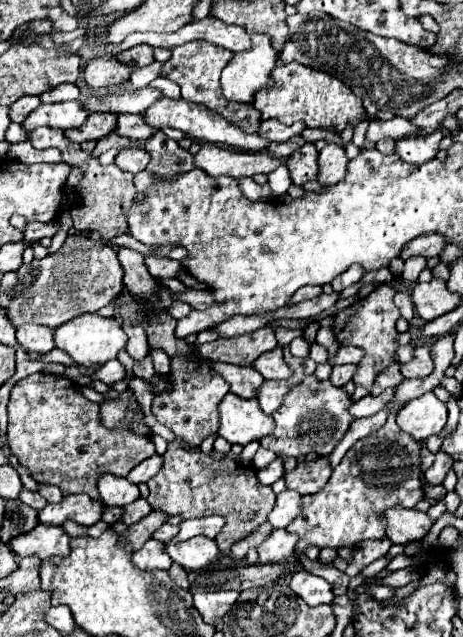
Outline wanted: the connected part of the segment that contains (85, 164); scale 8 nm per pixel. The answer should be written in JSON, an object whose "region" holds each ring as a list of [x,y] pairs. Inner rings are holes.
{"region":[[[58,128],[34,130],[34,134],[30,134],[30,142],[38,150],[58,148],[62,152],[62,162],[64,164],[68,164],[70,168],[76,166],[76,168],[82,170],[84,180],[80,180],[80,184],[76,186],[76,196],[78,198],[76,198],[76,204],[70,210],[74,228],[78,232],[96,230],[102,236],[102,240],[112,242],[116,236],[120,236],[120,234],[124,234],[128,230],[122,210],[126,210],[126,206],[130,206],[130,202],[134,198],[134,182],[132,182],[134,176],[130,172],[120,170],[116,164],[102,166],[98,162],[98,156],[94,156],[90,152],[80,152],[80,144],[70,142],[68,138],[64,138],[64,132],[58,130]]]}

